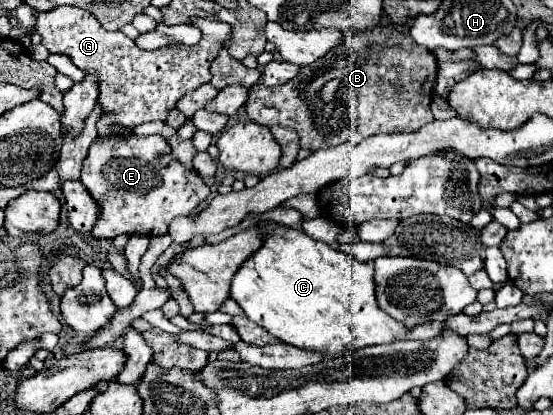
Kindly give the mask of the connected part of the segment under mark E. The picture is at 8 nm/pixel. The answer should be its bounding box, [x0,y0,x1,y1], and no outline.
[81,135,211,239]

